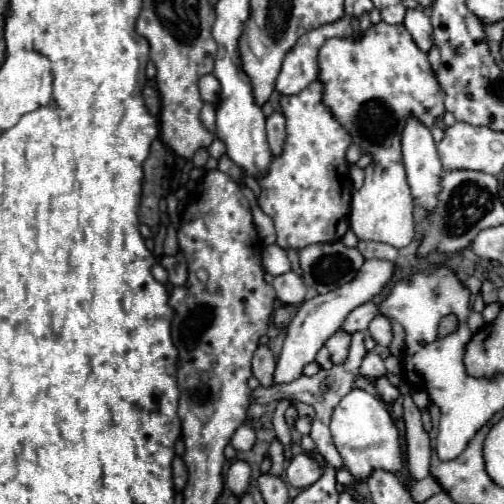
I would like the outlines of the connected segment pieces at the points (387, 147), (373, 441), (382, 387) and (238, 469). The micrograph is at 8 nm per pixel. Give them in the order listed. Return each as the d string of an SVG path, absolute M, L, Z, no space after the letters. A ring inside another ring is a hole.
M379 22L357 38L329 38L319 48L317 64L317 80L323 84L323 104L347 130L353 144L359 144L373 158L371 166L365 168L363 188L353 194L349 212L351 228L359 240L403 248L413 240L415 224L413 198L401 160L401 132L411 116L433 128L435 120L445 114L445 92L437 82L427 54L413 42L403 24L391 26Z
M353 388L333 410L331 434L347 470L355 476L355 480L365 480L375 468L387 472L397 472L403 468L399 432L389 416L387 406L377 396L361 388Z
M381 376L381 378L377 380L377 386L375 386L375 388L377 388L377 394L381 396L381 400L383 400L385 404L391 404L391 402L395 402L395 400L399 398L399 390L397 390L395 386L391 386L385 376Z
M235 460L231 462L229 470L227 470L227 488L235 494L235 496L241 496L247 492L247 486L249 486L249 478L251 478L251 468L247 462L241 462L241 460Z

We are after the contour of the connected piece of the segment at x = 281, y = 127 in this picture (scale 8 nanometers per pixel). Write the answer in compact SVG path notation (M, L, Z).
M273 112L267 118L267 140L273 156L279 156L283 152L283 142L285 142L285 118L281 112Z

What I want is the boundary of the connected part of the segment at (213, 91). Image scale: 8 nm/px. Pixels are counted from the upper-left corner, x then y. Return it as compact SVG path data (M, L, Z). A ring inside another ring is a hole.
M207 74L199 80L199 94L203 102L217 102L219 96L219 80L213 74Z

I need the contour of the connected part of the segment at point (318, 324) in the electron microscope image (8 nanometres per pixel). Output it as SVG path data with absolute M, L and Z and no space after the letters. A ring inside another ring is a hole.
M367 260L363 264L363 268L359 270L359 274L355 274L355 278L351 282L335 288L333 292L317 294L317 296L305 300L297 308L297 312L293 314L293 318L291 318L291 322L287 326L287 338L285 338L281 356L277 360L277 368L275 368L275 384L297 380L303 374L305 364L315 360L315 354L325 344L325 340L341 328L343 318L347 318L347 314L351 310L355 310L357 306L369 302L375 294L379 294L383 290L383 286L391 280L393 272L395 272L393 262L387 262L387 260Z

